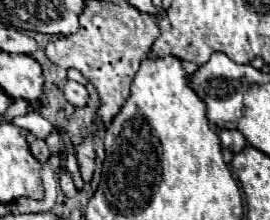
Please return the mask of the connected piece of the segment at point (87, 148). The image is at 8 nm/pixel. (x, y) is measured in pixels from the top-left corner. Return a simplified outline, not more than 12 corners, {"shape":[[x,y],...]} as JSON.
{"shape":[[83,140],[77,148],[77,164],[87,184],[95,168],[93,140]]}

